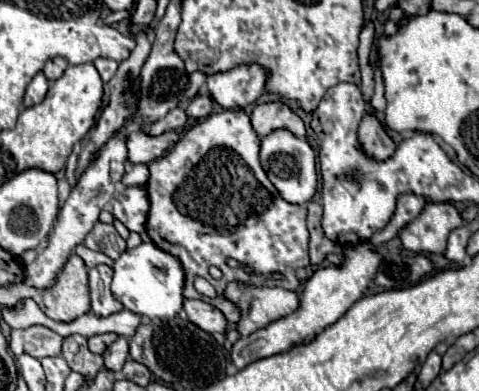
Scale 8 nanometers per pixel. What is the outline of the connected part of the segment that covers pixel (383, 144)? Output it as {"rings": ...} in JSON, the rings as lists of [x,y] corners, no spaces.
{"rings":[[[374,113],[364,115],[358,129],[358,139],[362,149],[376,159],[388,159],[396,151],[396,143],[386,133],[386,129],[382,127],[382,123]]]}

